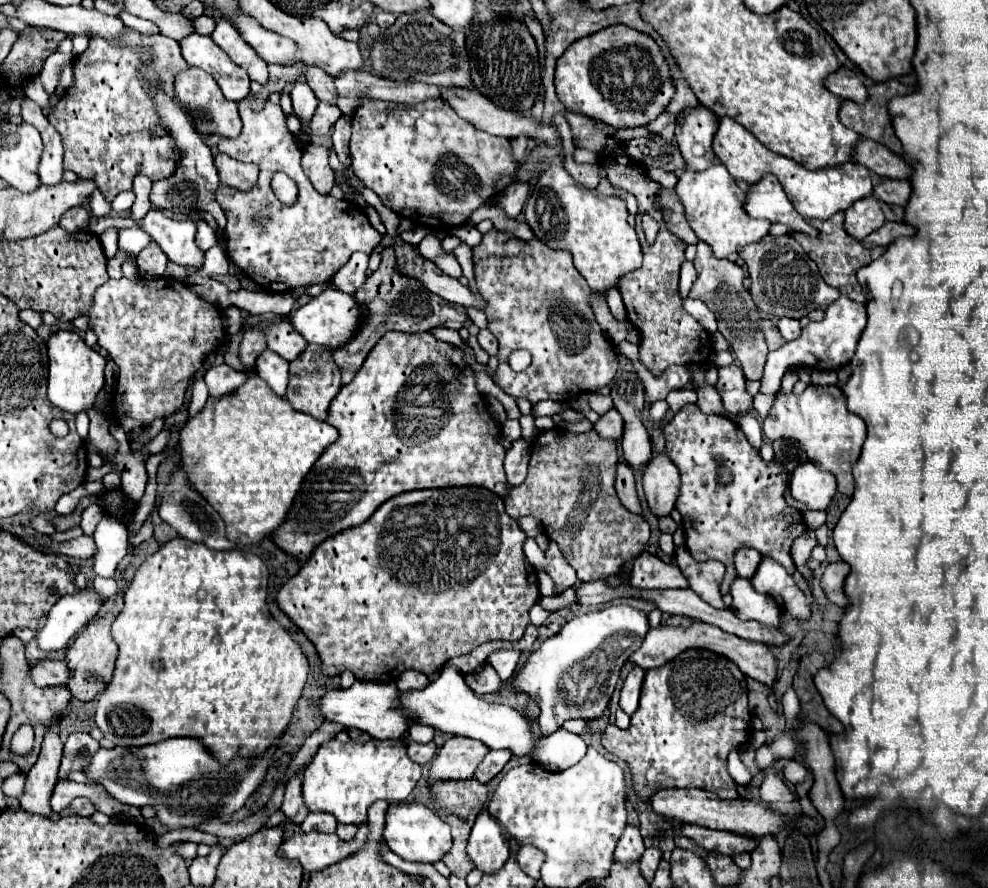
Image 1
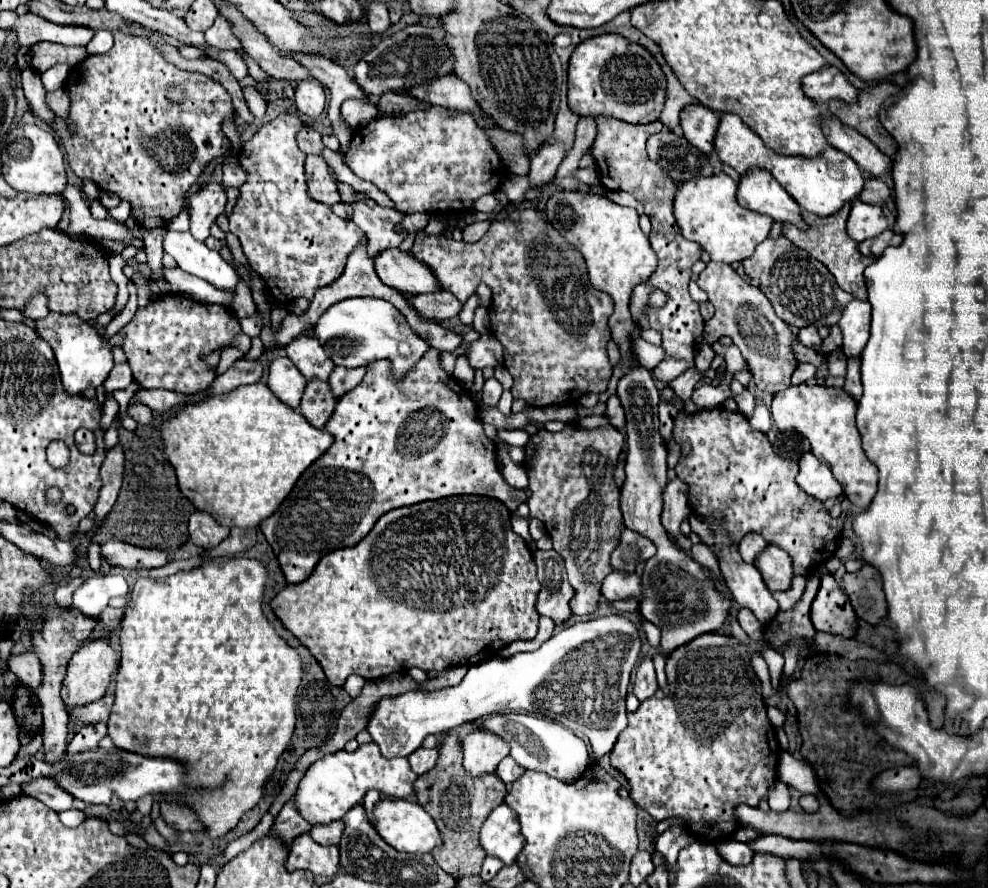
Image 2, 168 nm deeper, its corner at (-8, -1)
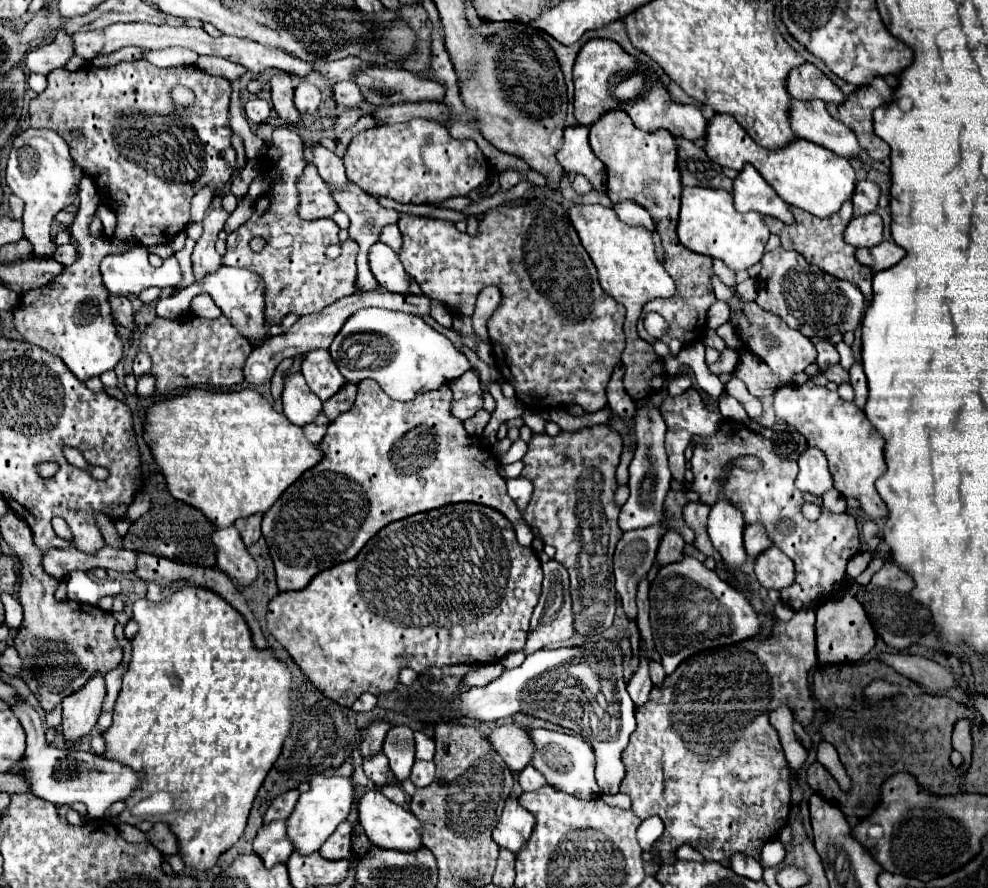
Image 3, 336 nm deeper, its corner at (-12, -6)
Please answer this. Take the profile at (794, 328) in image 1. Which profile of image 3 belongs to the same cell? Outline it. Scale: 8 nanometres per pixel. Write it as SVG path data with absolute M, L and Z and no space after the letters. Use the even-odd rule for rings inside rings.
M818 342L818 344L816 344L816 350L818 350L818 360L816 360L816 364L820 366L820 370L826 370L828 366L840 362L840 356L838 356L834 344L830 344L830 342Z

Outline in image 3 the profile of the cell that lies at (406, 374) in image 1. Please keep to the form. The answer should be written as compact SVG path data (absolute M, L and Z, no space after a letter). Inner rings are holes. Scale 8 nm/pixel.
M372 380L358 384L358 396L352 410L330 422L324 440L318 444L324 458L288 486L262 518L262 536L270 548L278 588L282 592L302 590L318 572L352 560L364 544L390 522L456 502L484 504L502 512L512 520L518 542L522 546L532 544L534 534L524 524L516 502L506 492L506 480L496 472L498 462L494 454L484 450L476 438L466 434L462 420L450 416L450 406L452 390L448 386L428 394L418 394L412 402L398 402Z

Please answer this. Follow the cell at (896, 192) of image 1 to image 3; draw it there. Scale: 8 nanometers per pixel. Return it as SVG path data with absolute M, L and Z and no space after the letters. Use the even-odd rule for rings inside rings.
M870 180L856 182L856 190L854 190L854 196L852 196L854 216L862 216L862 214L874 212L876 206L878 206L878 198L880 198L878 184L874 184Z

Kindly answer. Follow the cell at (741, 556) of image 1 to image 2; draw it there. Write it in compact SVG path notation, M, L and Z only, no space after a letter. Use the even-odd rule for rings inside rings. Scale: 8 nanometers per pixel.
M750 533L750 535L746 535L746 537L740 541L738 551L740 551L740 555L742 555L742 559L744 559L746 563L754 563L754 559L758 557L758 553L764 551L766 545L768 545L768 543L766 543L758 533Z

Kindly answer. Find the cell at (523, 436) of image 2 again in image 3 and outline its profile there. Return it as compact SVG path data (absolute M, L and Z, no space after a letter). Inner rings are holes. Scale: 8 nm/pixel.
M516 440L512 446L510 446L510 450L506 452L506 454L502 454L502 456L498 456L498 462L504 466L504 464L512 464L512 462L518 462L518 460L522 460L522 456L526 454L526 442L522 442L522 440Z

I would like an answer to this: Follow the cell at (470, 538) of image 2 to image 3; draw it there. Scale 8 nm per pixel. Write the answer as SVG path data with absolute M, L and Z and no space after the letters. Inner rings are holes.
M448 504L444 508L436 508L430 512L420 512L410 518L396 520L382 528L374 538L368 540L368 544L358 552L354 560L348 560L344 564L338 564L334 568L322 570L312 578L312 582L298 592L280 592L276 594L268 604L266 624L268 632L288 650L292 660L298 664L298 668L304 672L304 676L328 698L338 702L340 706L350 708L360 694L386 694L396 688L398 674L402 668L412 668L416 672L426 672L428 668L436 666L452 666L458 662L480 662L490 664L502 660L506 654L522 650L528 636L530 616L532 610L542 594L542 566L532 548L524 548L518 544L514 526L508 518L504 518L500 512L482 506L482 504Z

